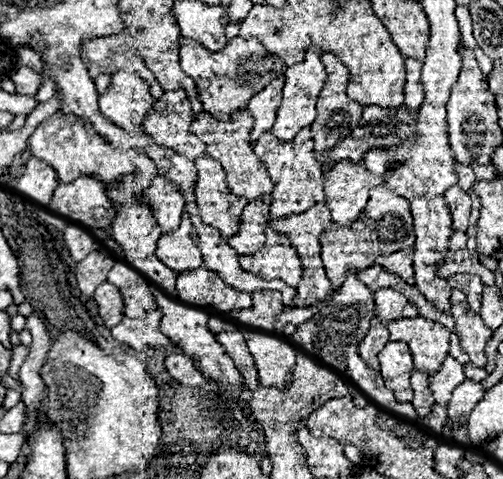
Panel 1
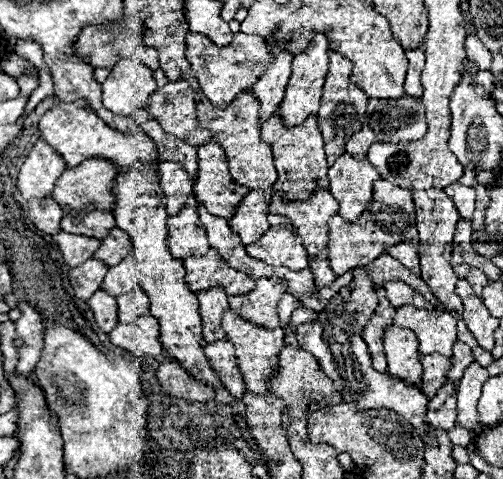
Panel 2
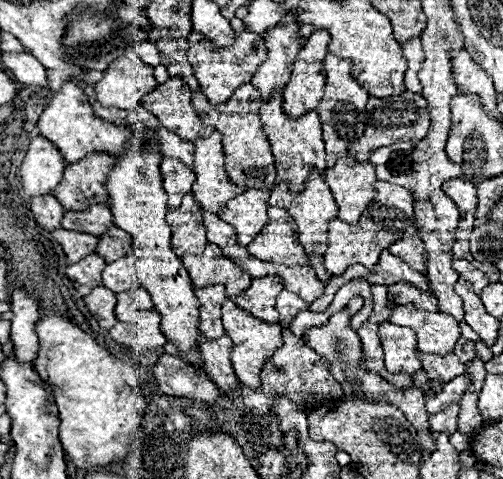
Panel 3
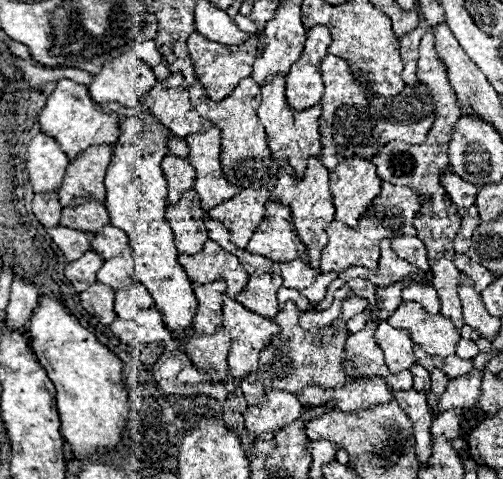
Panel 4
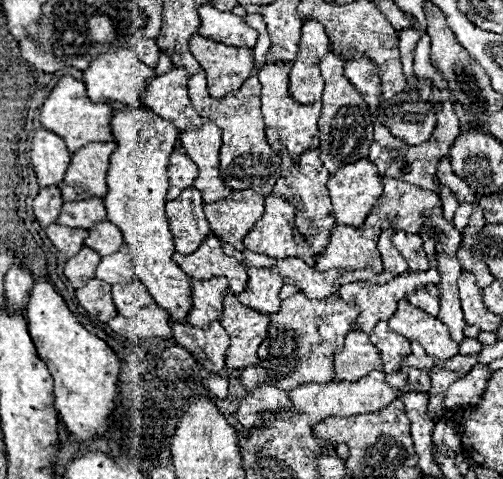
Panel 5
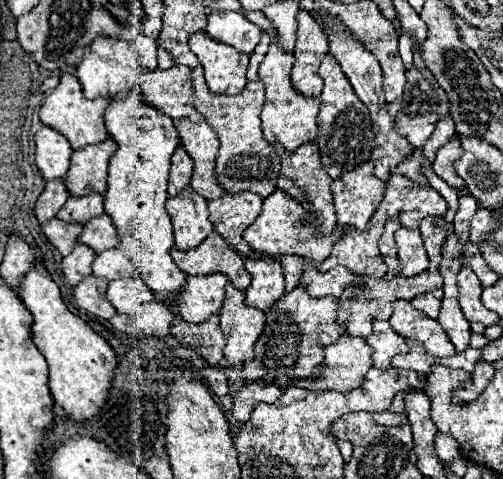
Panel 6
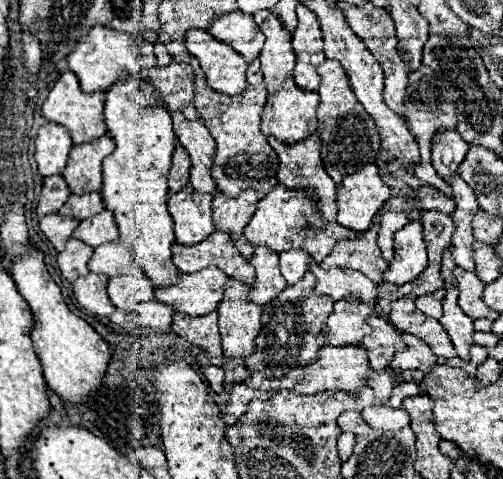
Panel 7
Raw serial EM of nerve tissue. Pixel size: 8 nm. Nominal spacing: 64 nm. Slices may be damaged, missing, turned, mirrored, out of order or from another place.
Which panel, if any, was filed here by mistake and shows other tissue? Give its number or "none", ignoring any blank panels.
none

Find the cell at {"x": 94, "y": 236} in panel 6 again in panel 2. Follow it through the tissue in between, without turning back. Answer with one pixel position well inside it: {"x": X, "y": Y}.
{"x": 117, "y": 247}

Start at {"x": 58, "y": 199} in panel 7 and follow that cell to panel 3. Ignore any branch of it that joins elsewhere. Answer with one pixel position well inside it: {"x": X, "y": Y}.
{"x": 48, "y": 213}

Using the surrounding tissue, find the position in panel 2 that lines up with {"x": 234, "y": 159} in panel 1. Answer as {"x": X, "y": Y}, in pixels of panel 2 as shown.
{"x": 240, "y": 150}

